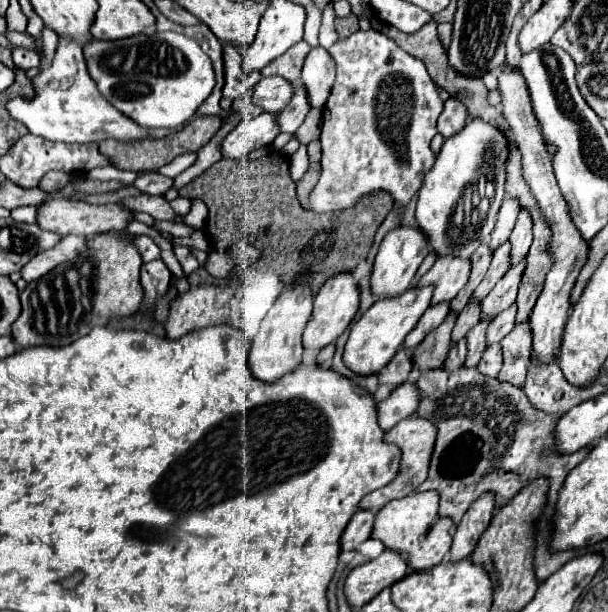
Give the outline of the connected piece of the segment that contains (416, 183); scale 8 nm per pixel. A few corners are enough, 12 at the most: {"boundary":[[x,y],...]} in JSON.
{"boundary":[[375,29],[329,47],[315,213],[405,207],[443,109]]}

